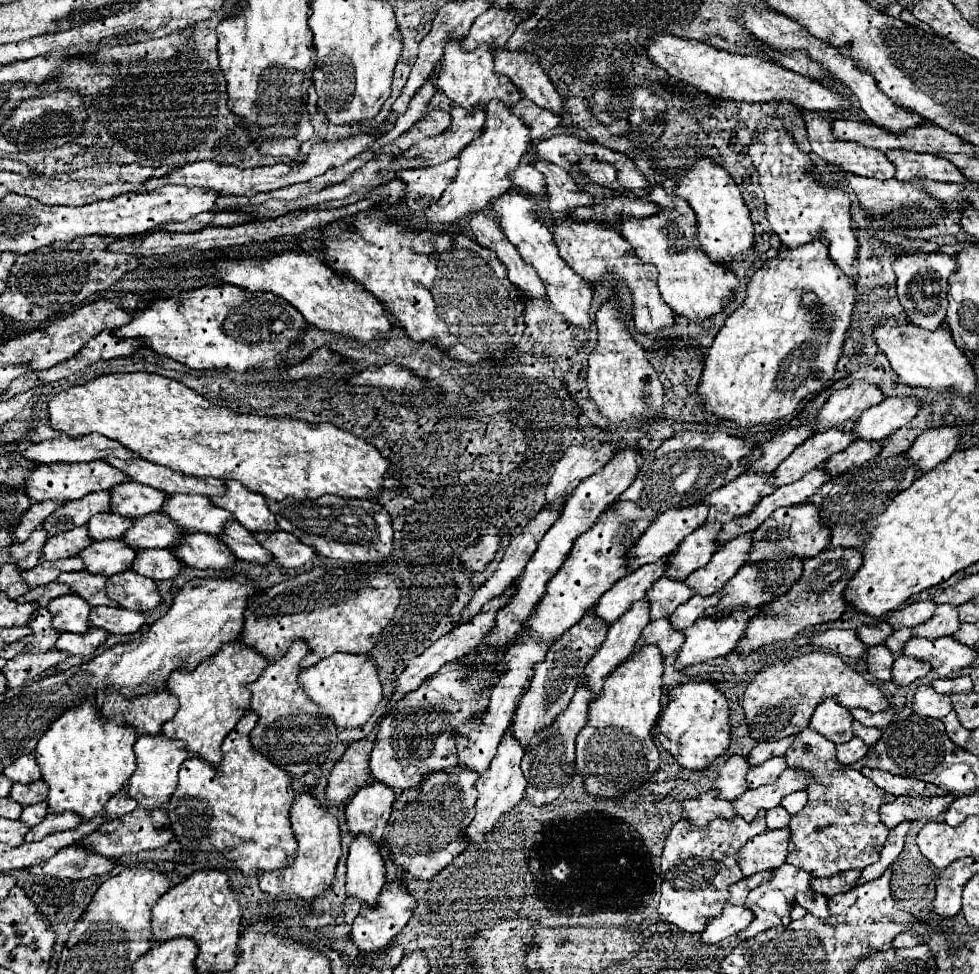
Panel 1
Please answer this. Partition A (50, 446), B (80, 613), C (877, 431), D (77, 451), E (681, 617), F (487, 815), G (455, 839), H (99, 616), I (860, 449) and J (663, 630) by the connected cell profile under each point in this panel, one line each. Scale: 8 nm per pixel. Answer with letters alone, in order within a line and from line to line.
A D
B
C
E
F
G
H
I
J

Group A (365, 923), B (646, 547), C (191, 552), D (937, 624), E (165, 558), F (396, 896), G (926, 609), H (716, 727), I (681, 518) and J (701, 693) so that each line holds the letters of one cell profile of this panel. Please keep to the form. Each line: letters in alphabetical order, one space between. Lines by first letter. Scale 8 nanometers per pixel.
A F
B I
C
D
E
G
H J

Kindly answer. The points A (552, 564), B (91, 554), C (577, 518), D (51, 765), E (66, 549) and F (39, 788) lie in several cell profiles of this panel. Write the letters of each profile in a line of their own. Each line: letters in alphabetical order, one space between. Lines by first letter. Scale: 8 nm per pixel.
A C
B
D
E
F

